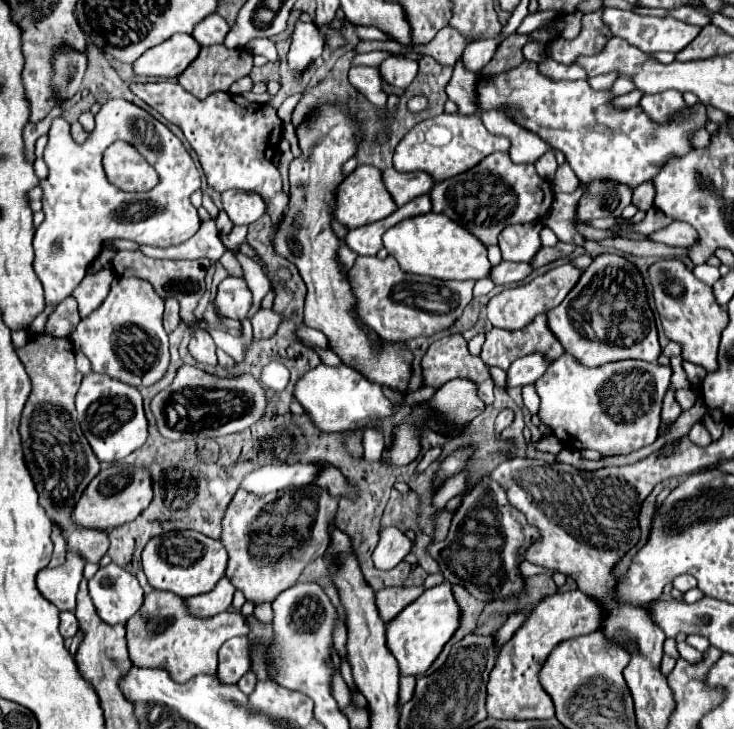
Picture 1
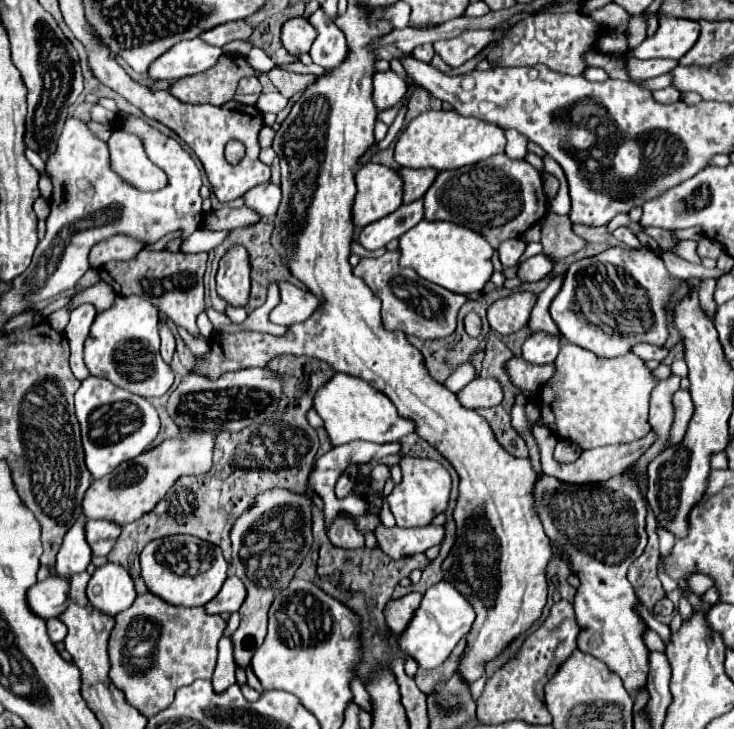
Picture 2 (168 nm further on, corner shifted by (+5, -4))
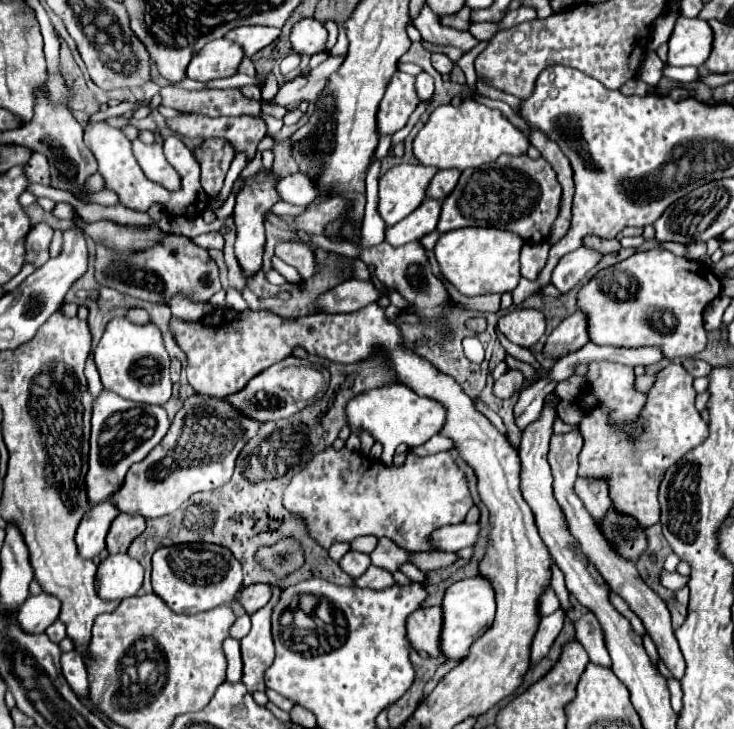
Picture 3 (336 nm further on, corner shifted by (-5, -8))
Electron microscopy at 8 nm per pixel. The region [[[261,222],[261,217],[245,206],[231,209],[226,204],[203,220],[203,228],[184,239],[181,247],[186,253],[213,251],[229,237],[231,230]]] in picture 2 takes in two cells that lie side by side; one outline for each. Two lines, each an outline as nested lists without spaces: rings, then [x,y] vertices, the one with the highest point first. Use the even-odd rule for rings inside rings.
[[[225,204],[203,220],[203,228],[212,231],[233,230],[256,222],[261,222],[261,217],[249,208],[231,209]]]
[[[201,228],[184,239],[181,250],[190,254],[197,252],[207,254],[219,245],[223,245],[223,241],[229,237],[229,233],[231,230],[212,231],[208,228]]]

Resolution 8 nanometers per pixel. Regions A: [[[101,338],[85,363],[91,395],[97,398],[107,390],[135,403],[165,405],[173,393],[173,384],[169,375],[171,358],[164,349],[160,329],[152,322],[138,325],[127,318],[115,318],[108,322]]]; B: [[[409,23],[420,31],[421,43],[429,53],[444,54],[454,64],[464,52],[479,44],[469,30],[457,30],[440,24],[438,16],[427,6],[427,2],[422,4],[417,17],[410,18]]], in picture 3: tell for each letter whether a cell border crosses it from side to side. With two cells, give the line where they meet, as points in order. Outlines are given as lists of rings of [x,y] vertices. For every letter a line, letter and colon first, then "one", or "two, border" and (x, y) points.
A: two, border (92, 353), (92, 360), (104, 389)
B: two, border (422, 39), (424, 38), (436, 44), (452, 44), (465, 51)

